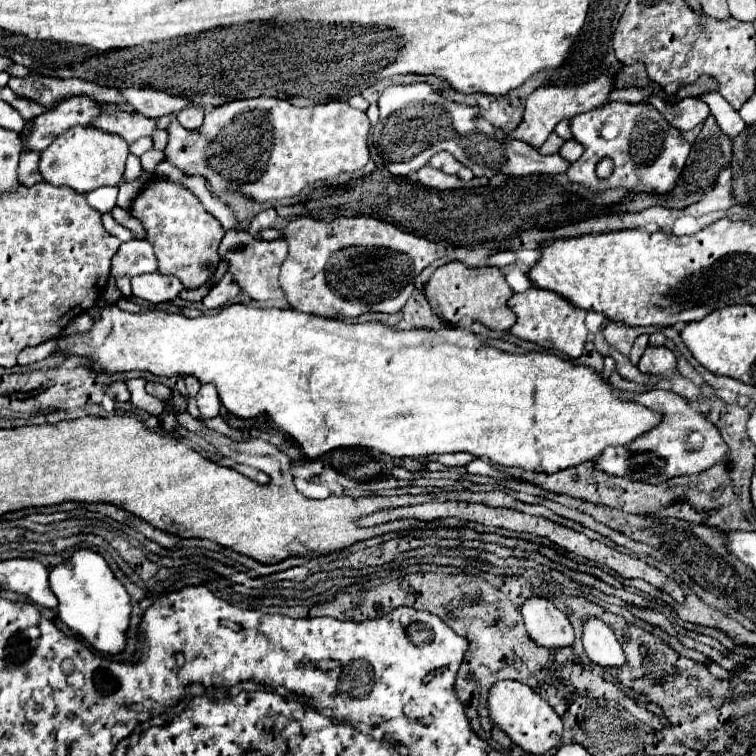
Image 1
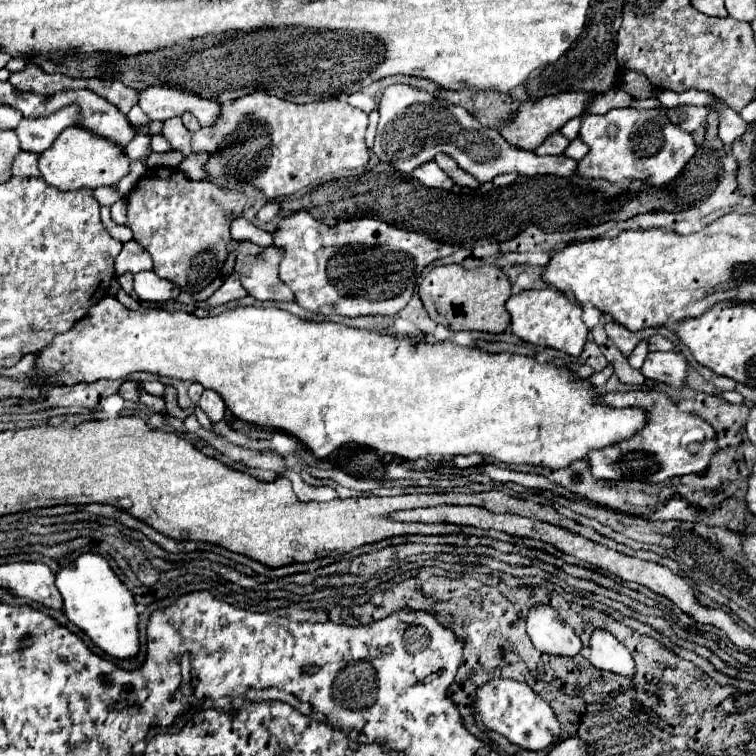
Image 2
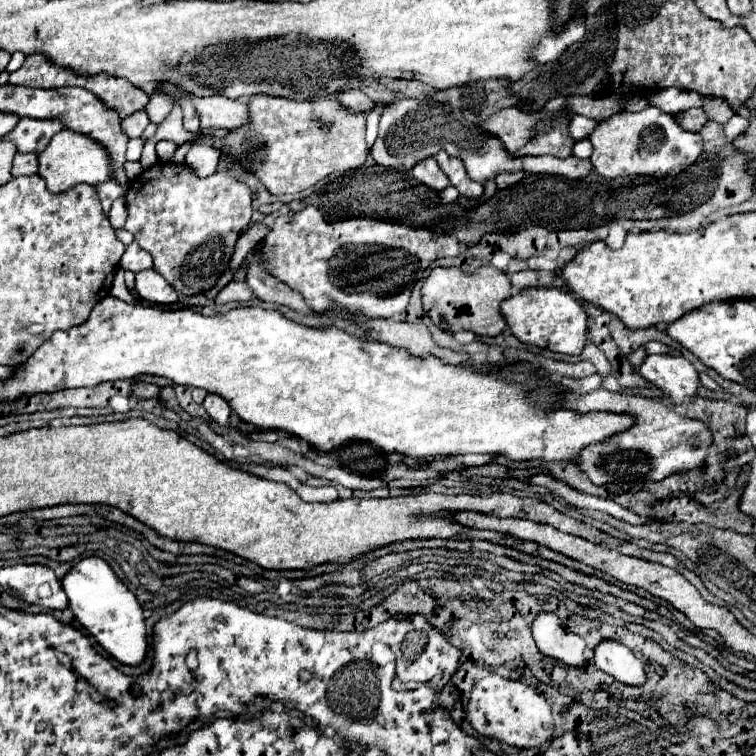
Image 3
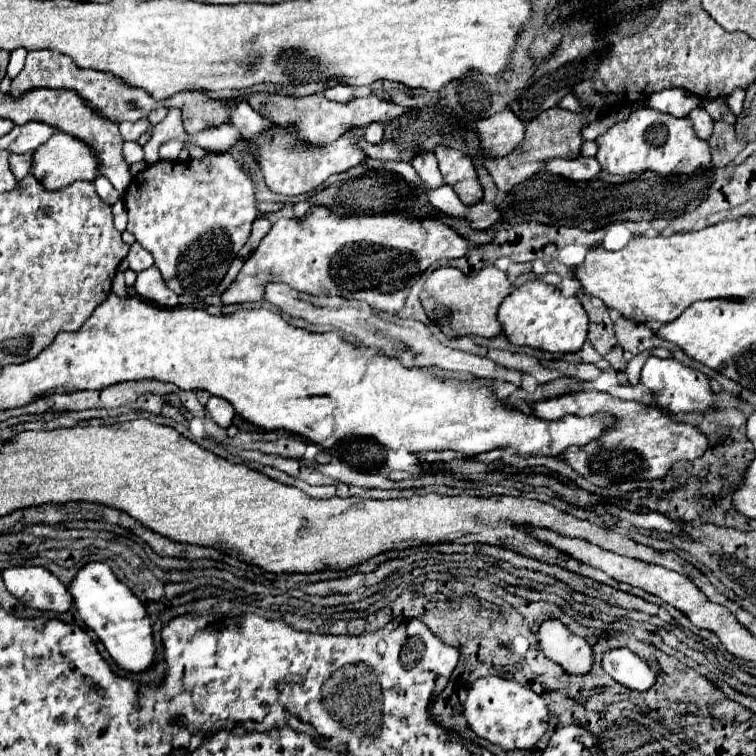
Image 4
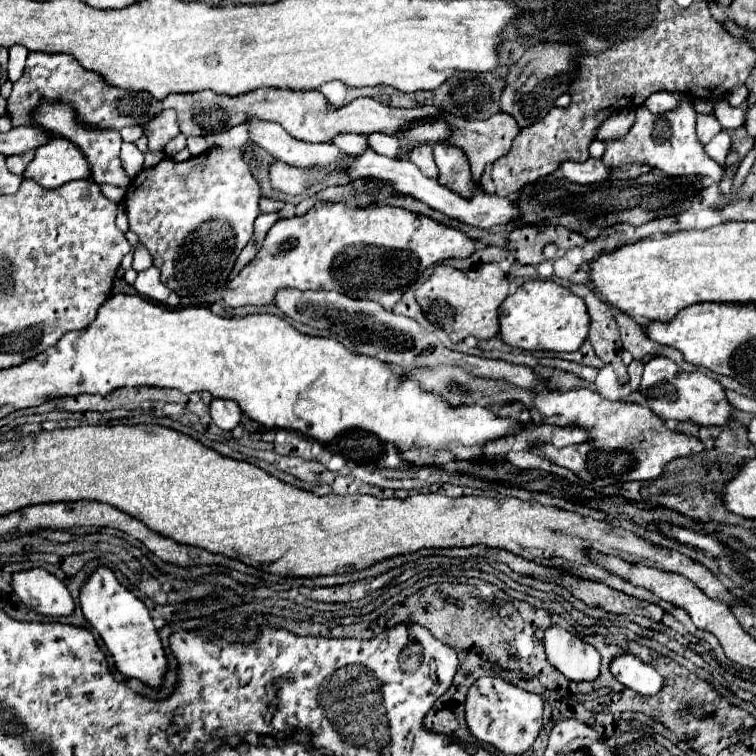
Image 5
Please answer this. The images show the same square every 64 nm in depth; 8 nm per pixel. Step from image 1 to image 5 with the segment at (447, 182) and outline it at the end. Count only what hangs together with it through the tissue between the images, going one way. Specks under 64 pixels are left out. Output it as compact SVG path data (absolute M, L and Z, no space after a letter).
M418 144L408 152L410 160L420 168L420 172L428 178L436 178L436 164L432 160L432 146L430 144Z

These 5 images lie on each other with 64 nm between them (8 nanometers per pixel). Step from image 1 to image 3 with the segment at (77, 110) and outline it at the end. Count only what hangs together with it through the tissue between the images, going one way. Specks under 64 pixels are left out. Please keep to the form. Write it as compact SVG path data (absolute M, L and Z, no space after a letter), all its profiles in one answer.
M20 120L12 132L4 136L4 140L12 142L18 152L42 152L52 136L60 132L58 120Z

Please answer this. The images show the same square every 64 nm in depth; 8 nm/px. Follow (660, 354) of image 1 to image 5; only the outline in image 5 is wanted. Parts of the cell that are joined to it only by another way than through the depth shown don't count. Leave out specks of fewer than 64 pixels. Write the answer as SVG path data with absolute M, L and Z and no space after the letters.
M652 358L646 364L636 402L648 406L656 416L660 416L660 420L674 418L698 426L728 426L734 412L720 382L702 372L686 372L668 358Z

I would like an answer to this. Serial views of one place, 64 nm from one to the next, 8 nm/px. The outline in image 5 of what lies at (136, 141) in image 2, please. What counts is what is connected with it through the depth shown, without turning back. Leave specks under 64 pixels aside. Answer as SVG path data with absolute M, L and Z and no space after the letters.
M122 144L122 154L120 154L124 172L128 174L128 178L132 180L142 168L144 168L144 154L134 146L134 144Z

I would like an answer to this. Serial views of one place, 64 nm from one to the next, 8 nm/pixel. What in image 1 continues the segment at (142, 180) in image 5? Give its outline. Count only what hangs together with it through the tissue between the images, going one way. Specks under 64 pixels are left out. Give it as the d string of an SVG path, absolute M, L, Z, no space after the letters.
M154 176L134 198L128 212L142 222L146 232L144 240L148 240L154 248L160 274L176 276L188 290L200 288L212 278L220 264L218 244L226 230L186 186Z

